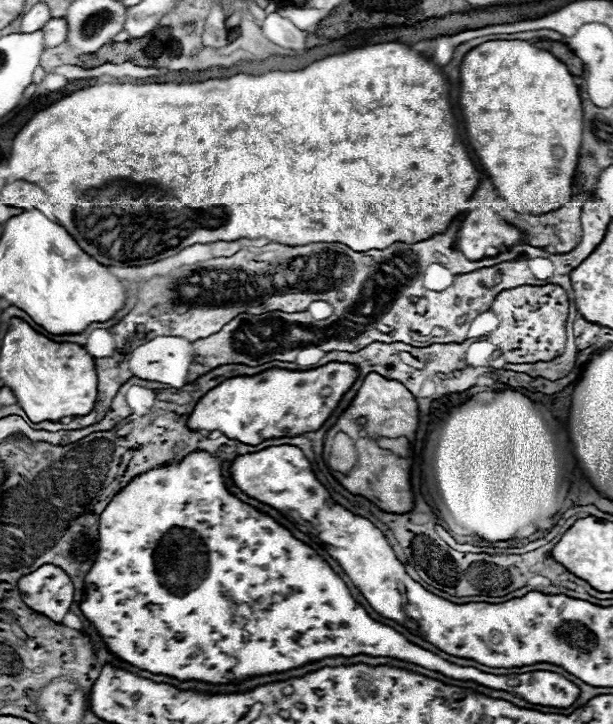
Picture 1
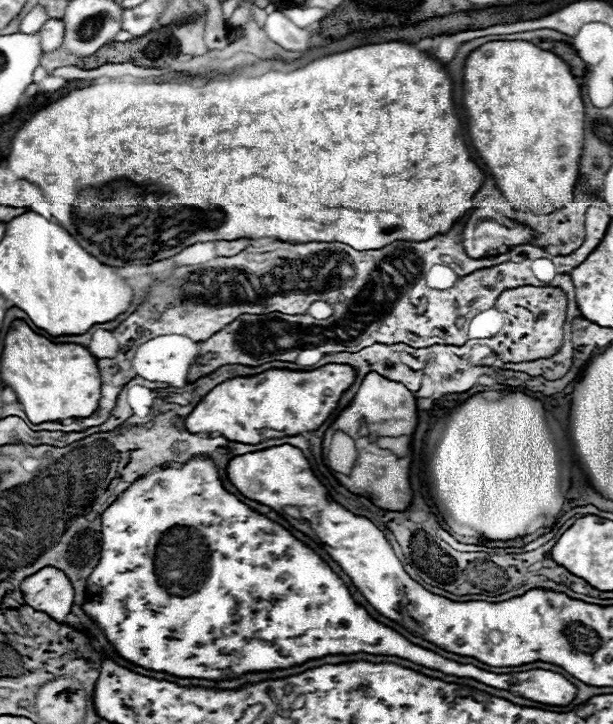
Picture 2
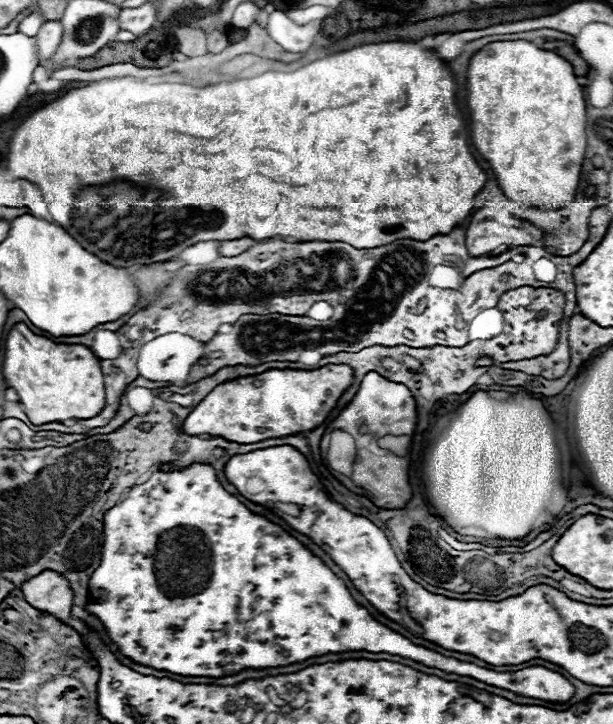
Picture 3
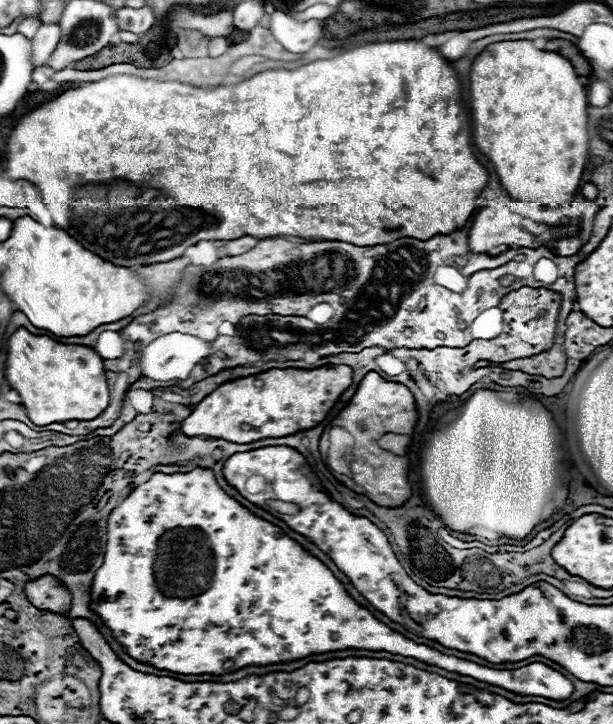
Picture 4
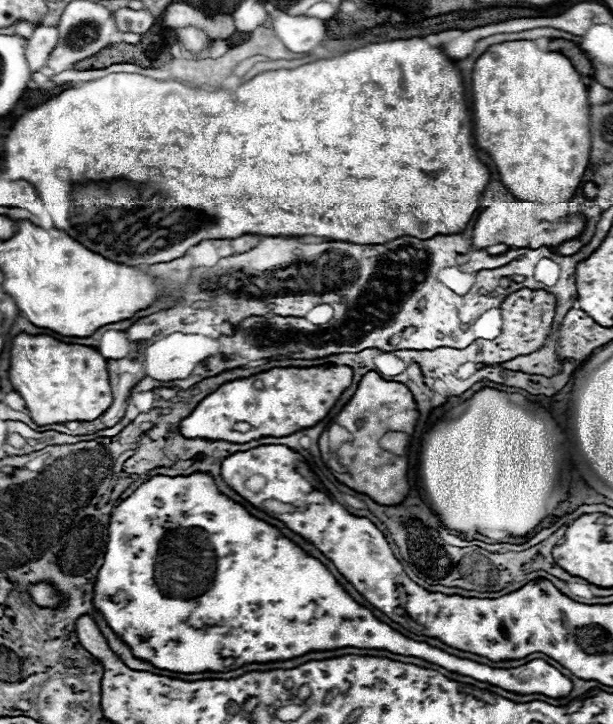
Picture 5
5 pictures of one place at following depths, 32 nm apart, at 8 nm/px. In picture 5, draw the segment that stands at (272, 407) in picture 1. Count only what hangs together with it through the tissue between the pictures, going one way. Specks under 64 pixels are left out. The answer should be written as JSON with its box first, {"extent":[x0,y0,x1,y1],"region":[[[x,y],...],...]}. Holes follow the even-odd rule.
{"extent":[180,366,352,444],"region":[[[310,366],[310,368],[272,368],[268,372],[254,374],[250,378],[234,380],[228,384],[222,384],[216,392],[208,394],[190,416],[186,416],[180,422],[180,434],[184,438],[202,438],[202,440],[224,440],[234,444],[244,444],[262,436],[288,436],[298,432],[300,428],[312,428],[316,426],[336,404],[340,394],[352,384],[352,368],[350,366]],[[262,380],[264,390],[256,390],[254,382]],[[234,422],[248,422],[252,428],[248,432],[236,432],[232,430]]]}

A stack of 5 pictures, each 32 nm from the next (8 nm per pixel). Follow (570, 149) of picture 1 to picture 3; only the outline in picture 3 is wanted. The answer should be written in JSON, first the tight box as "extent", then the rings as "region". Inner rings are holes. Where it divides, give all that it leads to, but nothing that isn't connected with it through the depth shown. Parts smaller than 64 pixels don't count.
{"extent":[468,40,586,210],"region":[[[508,40],[508,42],[492,42],[486,44],[480,52],[476,52],[470,60],[468,66],[468,116],[470,116],[470,138],[476,150],[490,162],[498,184],[504,192],[504,196],[522,206],[540,206],[546,210],[560,208],[564,204],[570,204],[574,198],[574,192],[580,182],[580,172],[584,164],[584,154],[586,154],[586,98],[584,98],[584,88],[578,84],[578,76],[574,74],[574,68],[568,60],[558,56],[556,52],[550,50],[540,50],[528,40]]]}

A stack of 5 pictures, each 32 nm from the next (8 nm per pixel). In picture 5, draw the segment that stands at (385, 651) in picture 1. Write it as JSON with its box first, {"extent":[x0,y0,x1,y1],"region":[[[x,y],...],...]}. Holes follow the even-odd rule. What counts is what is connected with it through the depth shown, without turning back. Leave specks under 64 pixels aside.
{"extent":[94,472,572,698],"region":[[[194,472],[190,476],[156,476],[148,480],[114,508],[108,530],[110,540],[96,580],[94,606],[104,614],[108,626],[132,648],[132,654],[148,660],[156,668],[182,674],[206,670],[228,672],[248,662],[288,660],[312,650],[354,646],[416,656],[450,672],[458,672],[516,694],[546,694],[562,698],[572,690],[570,678],[544,660],[532,660],[518,668],[490,668],[474,660],[446,654],[440,648],[416,642],[392,630],[388,624],[374,618],[368,608],[354,602],[324,564],[306,556],[292,540],[274,538],[274,526],[254,518],[244,506],[220,494],[208,474]],[[118,592],[126,594],[122,602],[114,600]]]}

